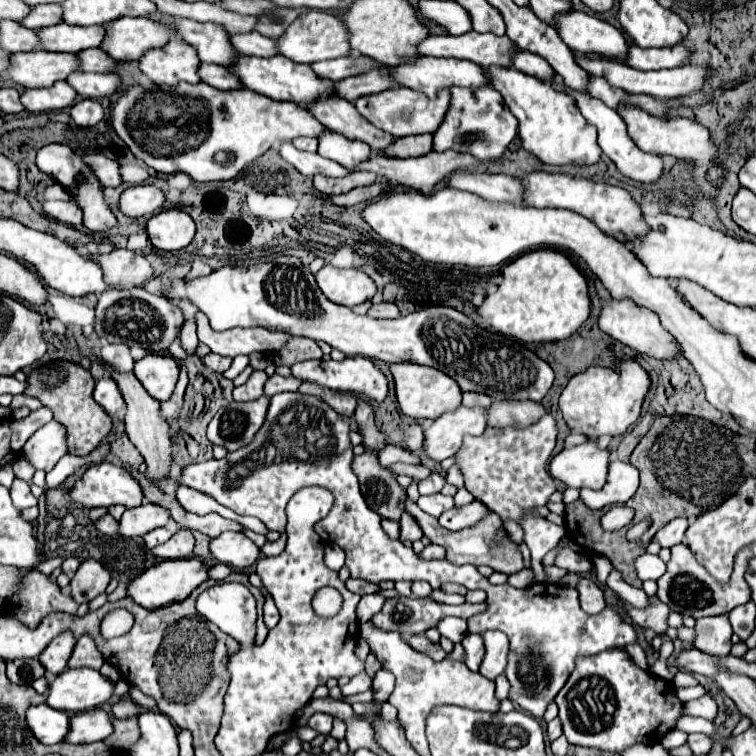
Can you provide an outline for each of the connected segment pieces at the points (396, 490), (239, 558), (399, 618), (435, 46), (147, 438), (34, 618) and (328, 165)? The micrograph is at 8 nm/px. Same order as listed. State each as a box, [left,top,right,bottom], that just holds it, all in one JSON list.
[[352,450,406,520],[210,532,260,570],[372,596,486,634],[418,32,516,68],[112,374,172,482],[6,570,78,628],[278,142,348,176]]

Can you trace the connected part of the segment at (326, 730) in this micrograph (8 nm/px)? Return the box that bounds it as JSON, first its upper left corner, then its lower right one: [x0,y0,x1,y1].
[308,712,332,734]

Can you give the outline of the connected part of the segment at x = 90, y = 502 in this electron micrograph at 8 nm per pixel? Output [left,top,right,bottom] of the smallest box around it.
[68,462,140,510]

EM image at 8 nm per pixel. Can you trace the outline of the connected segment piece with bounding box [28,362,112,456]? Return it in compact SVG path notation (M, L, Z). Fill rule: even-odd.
M60 362L54 368L38 368L34 372L38 372L38 378L34 380L34 376L30 378L30 386L28 386L28 394L38 398L46 408L50 408L54 412L54 420L60 422L66 428L66 442L68 442L68 452L74 456L88 456L112 430L112 422L110 416L102 410L100 404L96 404L96 400L92 398L92 390L94 390L94 378L90 376L88 370L84 370L78 364L72 362ZM56 372L64 372L64 380L50 380L50 376L56 376Z

